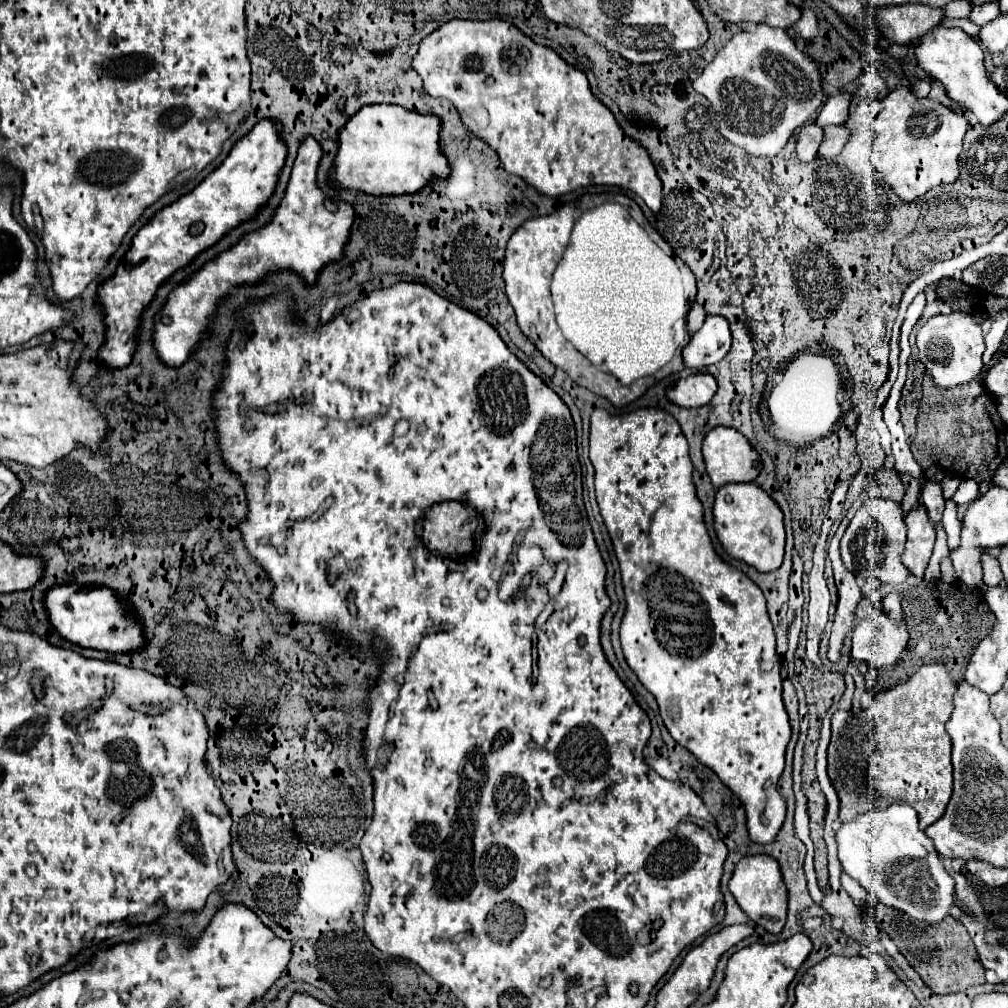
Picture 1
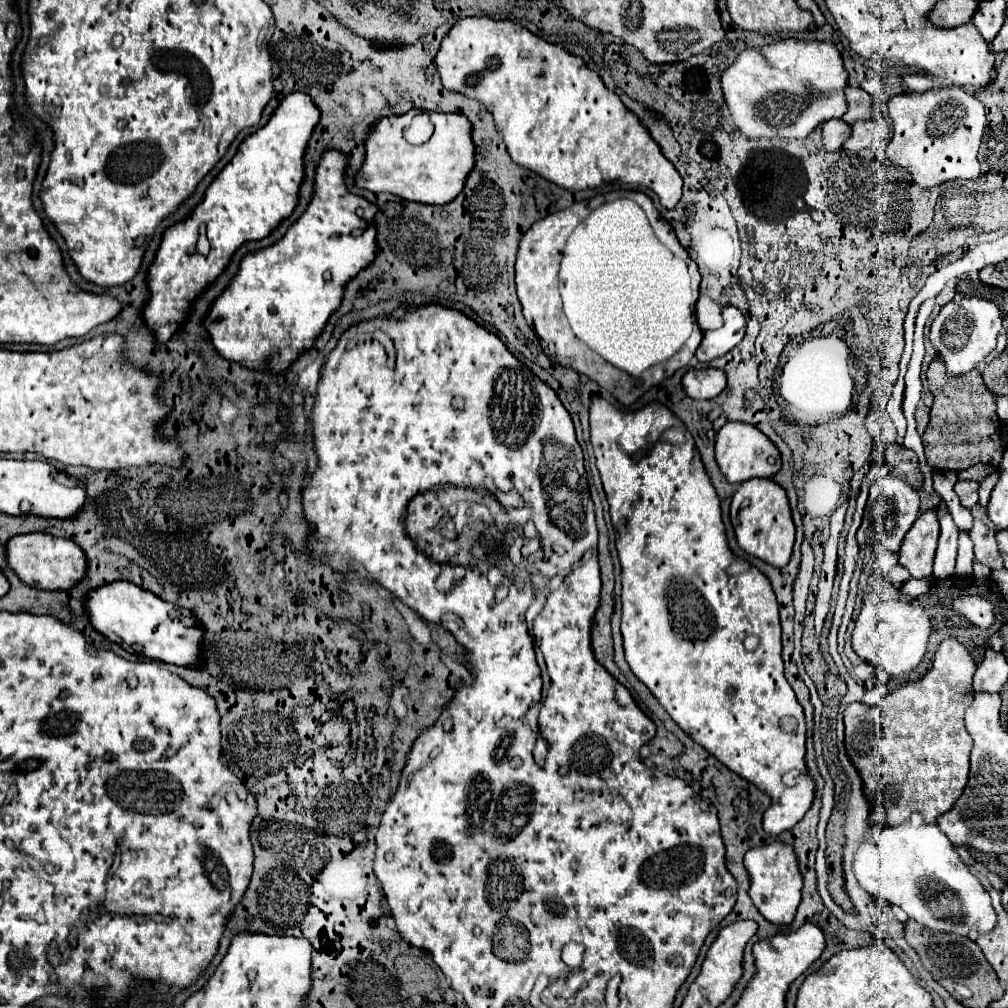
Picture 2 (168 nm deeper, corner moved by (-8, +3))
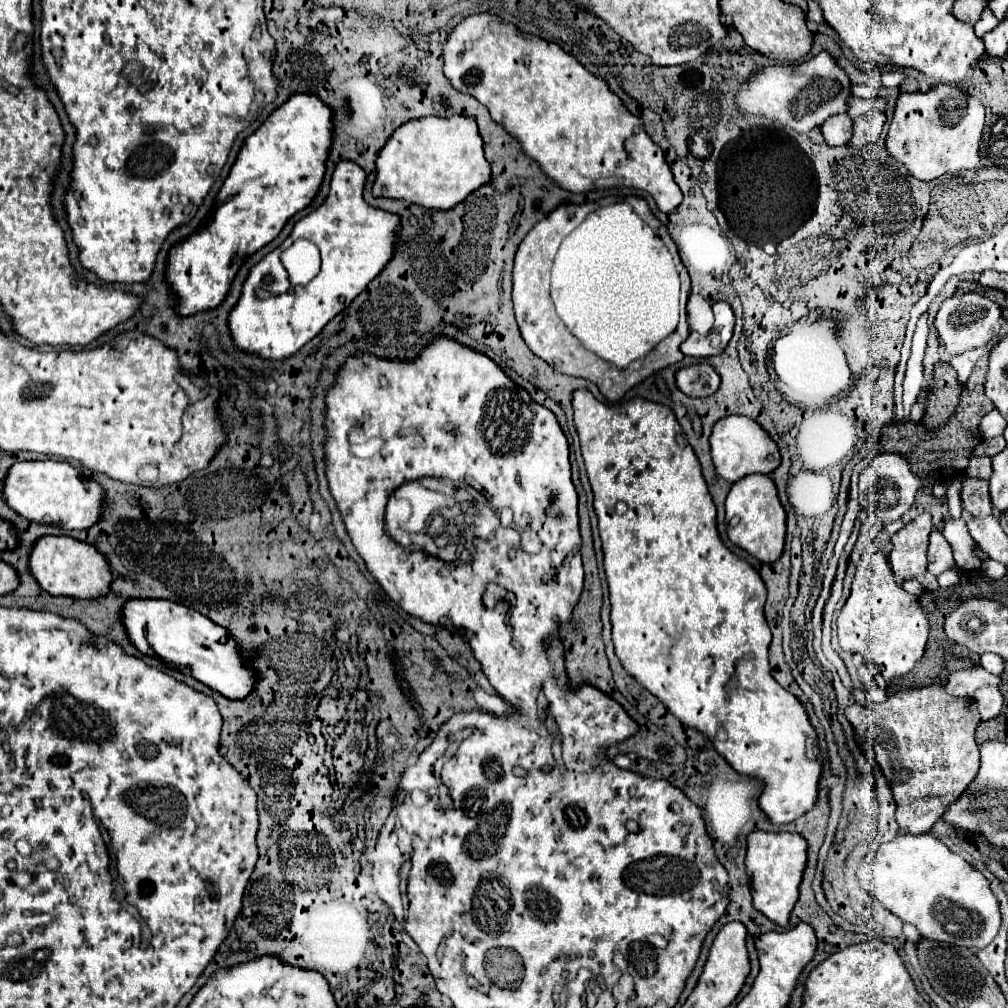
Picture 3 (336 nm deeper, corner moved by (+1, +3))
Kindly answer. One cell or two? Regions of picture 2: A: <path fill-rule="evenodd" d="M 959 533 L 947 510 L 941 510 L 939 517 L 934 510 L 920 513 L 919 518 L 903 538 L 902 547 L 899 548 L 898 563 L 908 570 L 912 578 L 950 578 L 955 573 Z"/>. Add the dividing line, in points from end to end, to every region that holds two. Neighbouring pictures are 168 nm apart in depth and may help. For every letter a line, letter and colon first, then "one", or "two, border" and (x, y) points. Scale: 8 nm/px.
A: two, border (938, 517), (939, 535), (931, 569), (933, 578)

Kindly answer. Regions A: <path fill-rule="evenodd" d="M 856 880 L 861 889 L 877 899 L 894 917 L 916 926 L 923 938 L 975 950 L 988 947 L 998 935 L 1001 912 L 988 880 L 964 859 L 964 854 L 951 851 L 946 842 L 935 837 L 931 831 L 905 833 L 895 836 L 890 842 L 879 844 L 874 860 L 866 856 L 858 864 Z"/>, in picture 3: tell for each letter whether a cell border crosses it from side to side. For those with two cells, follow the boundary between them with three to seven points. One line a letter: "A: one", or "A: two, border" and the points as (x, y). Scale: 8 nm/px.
A: one

